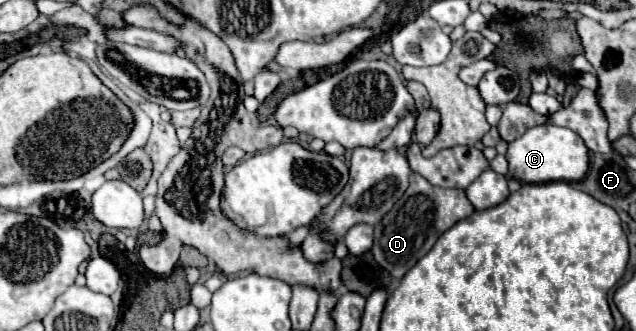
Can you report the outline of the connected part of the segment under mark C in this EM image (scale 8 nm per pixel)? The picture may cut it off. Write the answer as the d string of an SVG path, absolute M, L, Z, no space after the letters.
M546 124L546 126L534 126L526 130L524 136L516 138L506 152L506 160L510 166L510 174L518 178L520 182L528 184L542 184L550 180L564 180L564 182L580 182L584 174L588 172L590 160L588 160L588 148L584 140L562 126Z

